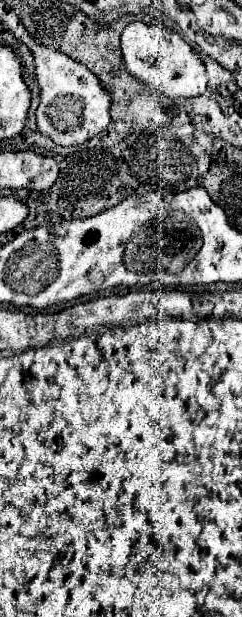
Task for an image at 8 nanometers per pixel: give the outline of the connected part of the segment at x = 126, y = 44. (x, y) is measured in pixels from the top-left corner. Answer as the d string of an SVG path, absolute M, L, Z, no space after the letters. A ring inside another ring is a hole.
M131 22L121 36L121 54L125 70L143 84L161 90L169 98L195 98L209 88L207 70L191 46L179 38L165 24L147 26L143 22Z

